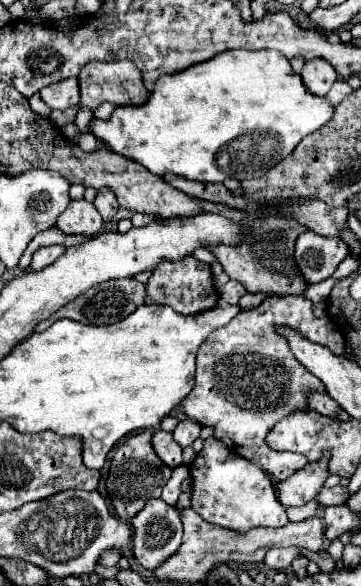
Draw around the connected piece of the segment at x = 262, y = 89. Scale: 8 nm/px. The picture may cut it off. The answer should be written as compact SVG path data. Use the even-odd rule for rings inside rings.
M227 51L213 59L219 61L195 63L179 73L161 75L145 105L119 105L107 121L93 117L89 121L89 133L107 143L109 151L143 165L157 177L173 173L189 181L223 183L225 179L245 181L263 175L267 167L285 159L305 135L317 131L333 117L329 101L311 95L303 87L301 75L291 69L279 51ZM265 137L275 137L277 141L273 157L257 155L259 143Z

